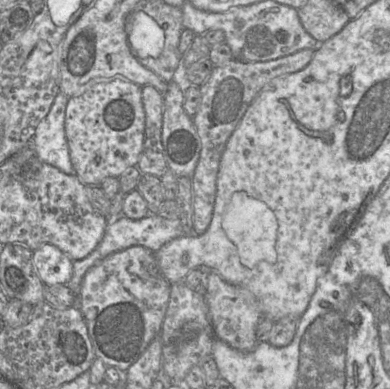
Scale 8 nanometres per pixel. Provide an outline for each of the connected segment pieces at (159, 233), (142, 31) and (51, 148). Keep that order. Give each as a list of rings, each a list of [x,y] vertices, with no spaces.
[[[149,213],[149,215],[139,220],[129,219],[121,215],[109,221],[104,236],[98,246],[84,259],[73,261],[73,274],[70,281],[66,284],[75,296],[75,303],[72,307],[79,307],[81,284],[85,273],[108,255],[131,246],[144,246],[153,253],[156,253],[164,244],[183,234],[184,231],[179,219],[168,220],[160,217],[158,214]]]
[[[135,10],[127,19],[128,43],[137,58],[157,58],[164,47],[164,31],[145,12]]]
[[[59,91],[44,119],[36,128],[31,148],[42,162],[58,168],[65,174],[75,174],[65,135],[65,113],[69,97]]]

